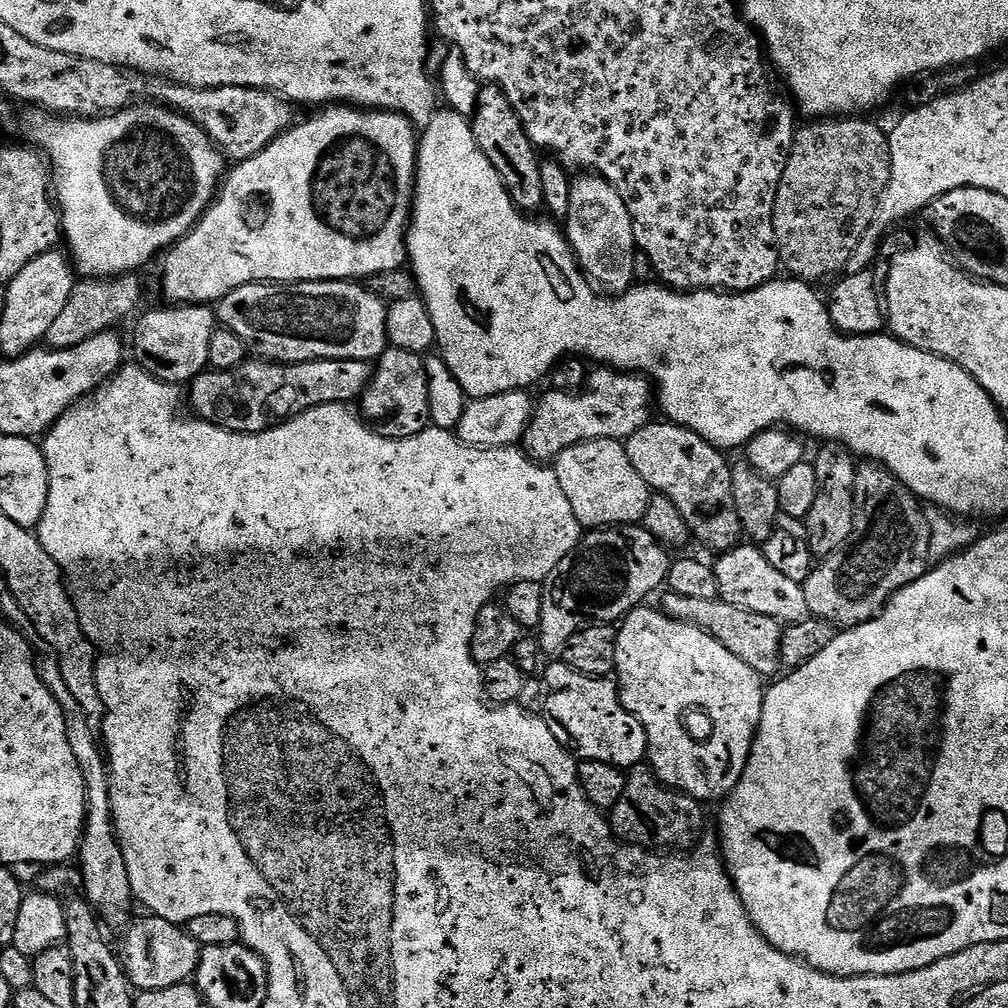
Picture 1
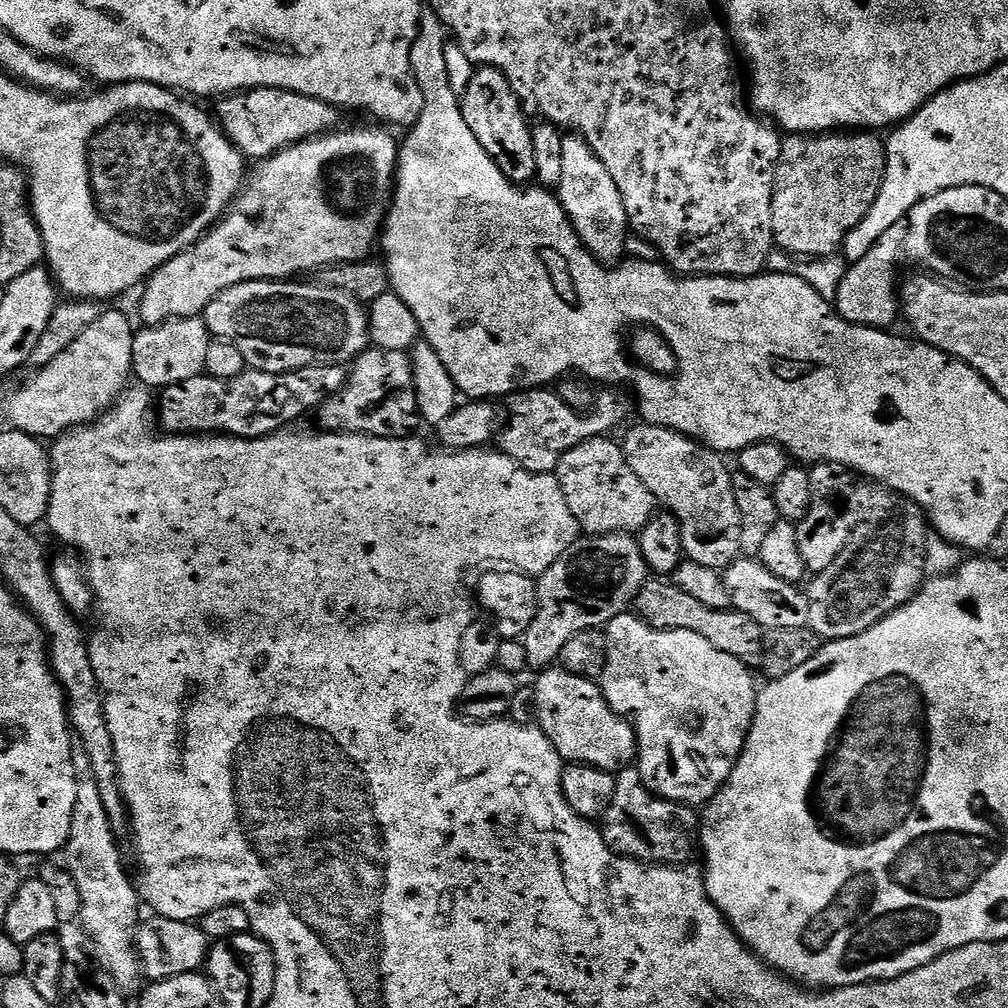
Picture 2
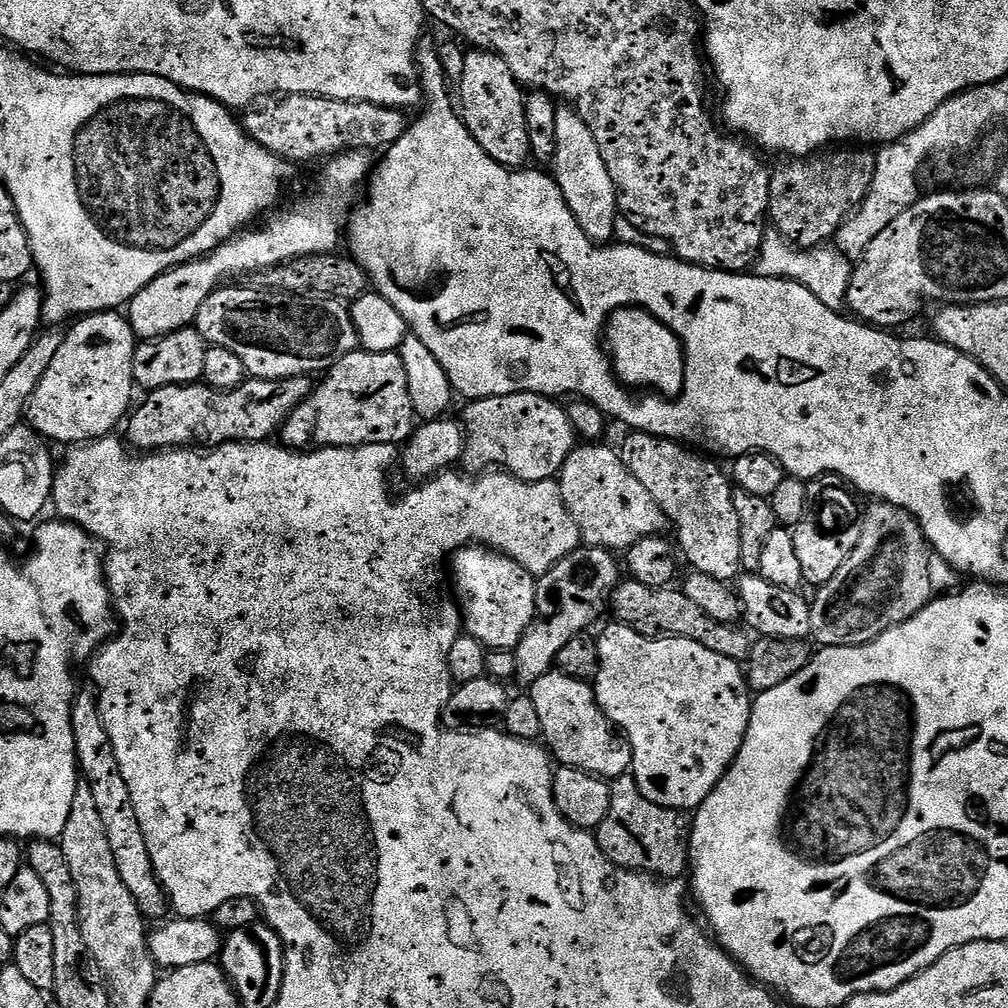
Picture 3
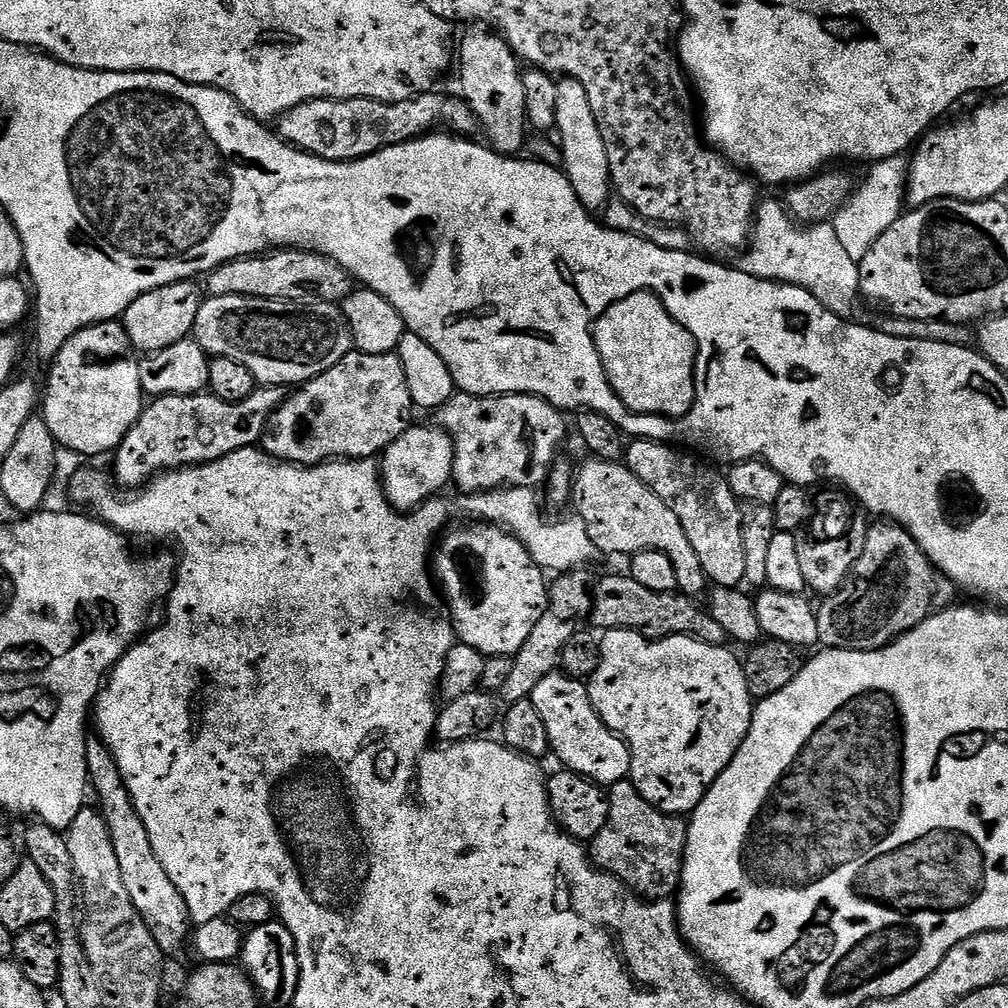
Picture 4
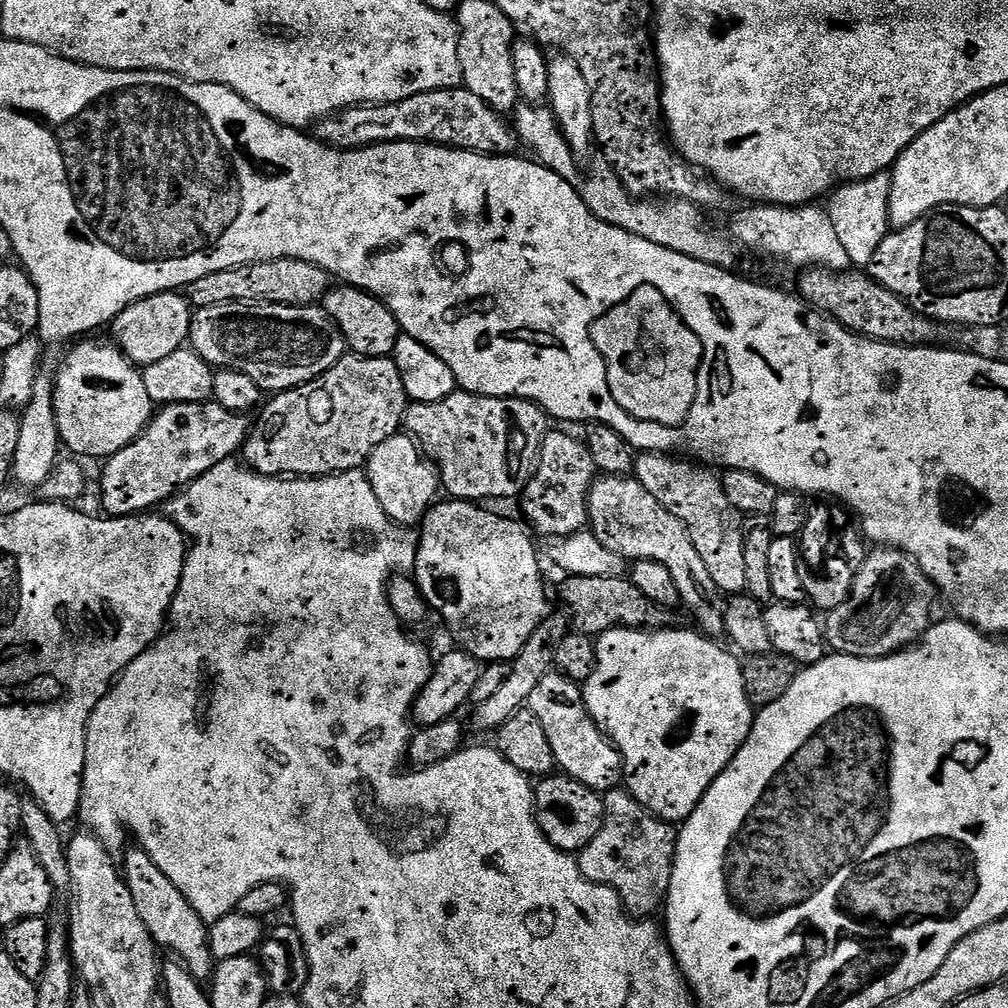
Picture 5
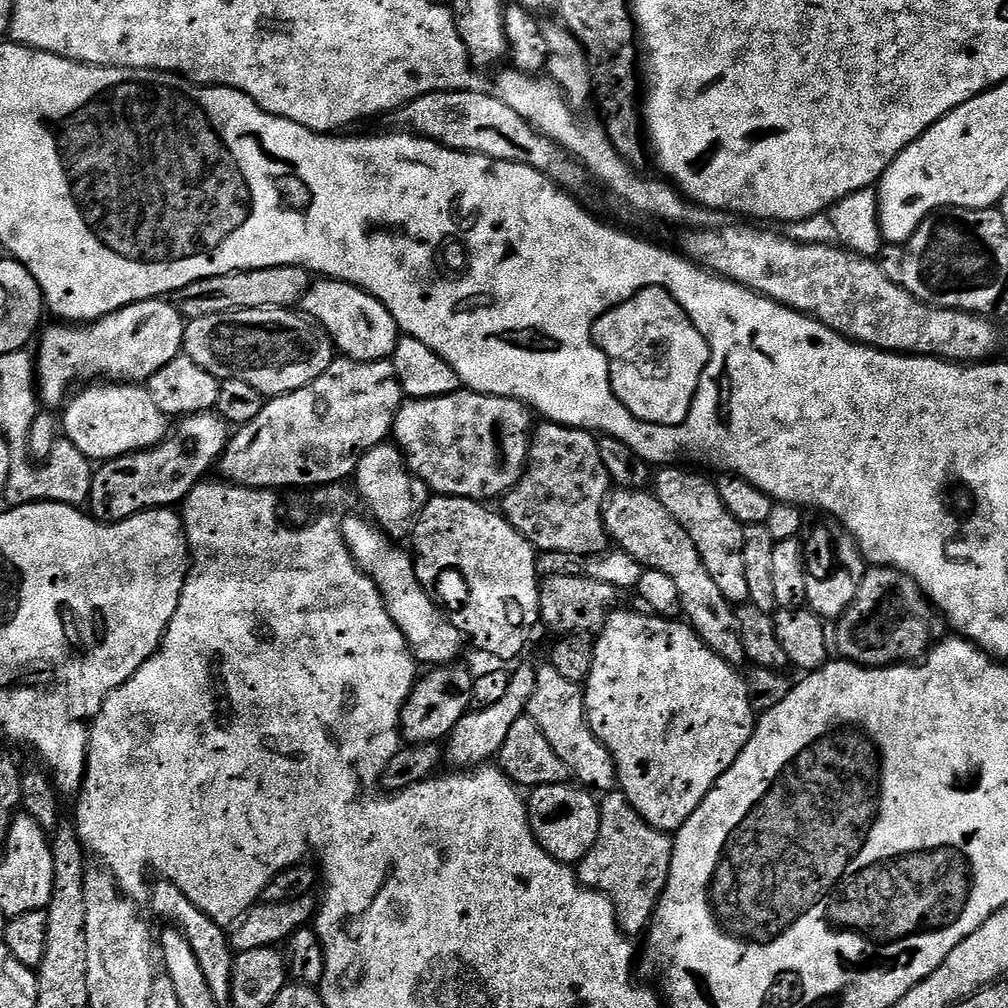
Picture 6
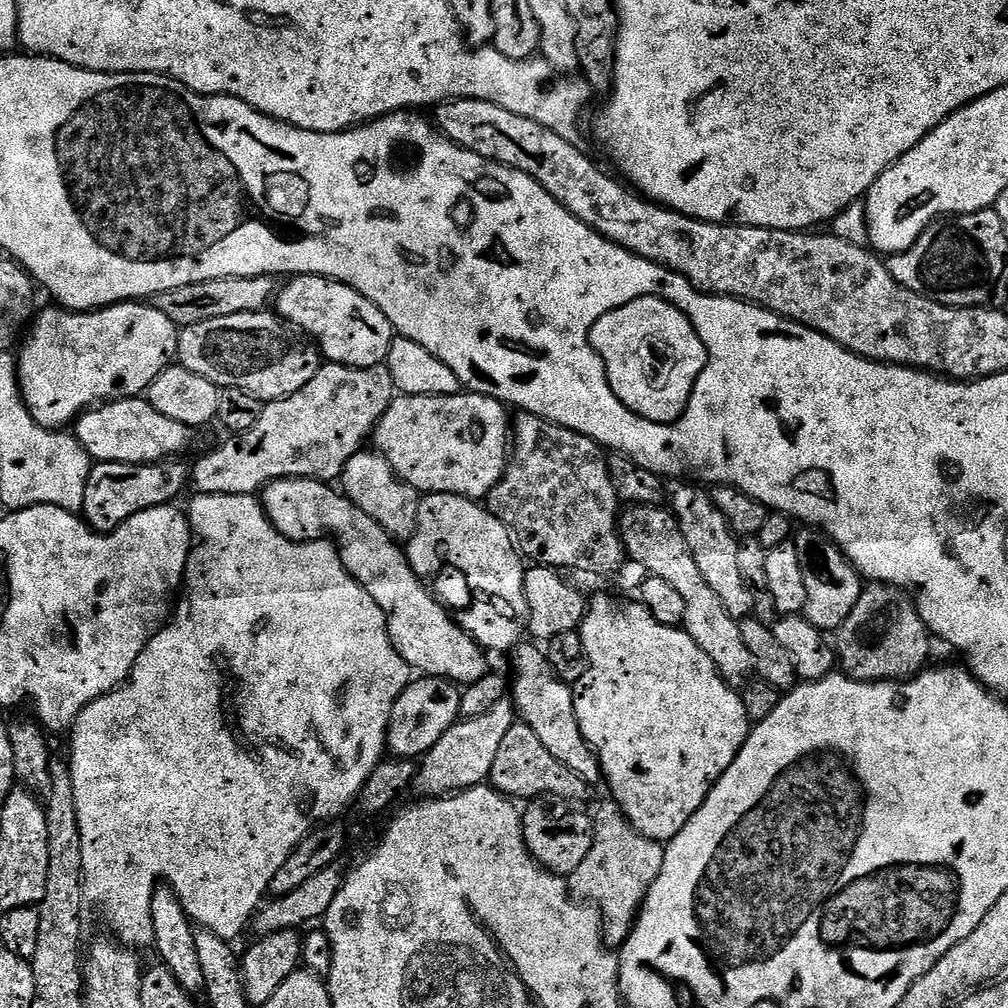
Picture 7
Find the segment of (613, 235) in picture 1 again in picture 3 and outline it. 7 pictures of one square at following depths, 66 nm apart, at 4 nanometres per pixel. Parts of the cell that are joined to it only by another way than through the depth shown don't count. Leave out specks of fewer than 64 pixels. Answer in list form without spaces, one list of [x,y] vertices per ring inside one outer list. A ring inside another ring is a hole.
[[[564,106],[556,113],[558,118],[558,142],[556,143],[556,159],[554,161],[554,179],[562,190],[566,202],[572,213],[578,218],[578,224],[586,230],[589,238],[598,244],[607,244],[613,239],[616,232],[616,216],[618,217],[618,205],[616,202],[616,187],[614,178],[610,178],[610,170],[602,156],[602,150],[587,121],[580,116],[575,107]]]

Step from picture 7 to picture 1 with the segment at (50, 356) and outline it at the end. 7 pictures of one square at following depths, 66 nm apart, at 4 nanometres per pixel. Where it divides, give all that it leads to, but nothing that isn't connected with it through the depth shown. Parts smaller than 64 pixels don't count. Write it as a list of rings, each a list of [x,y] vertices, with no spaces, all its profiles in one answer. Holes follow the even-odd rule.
[[[328,106],[316,110],[309,120],[293,123],[284,132],[266,146],[254,158],[239,161],[236,168],[223,177],[218,188],[218,195],[212,205],[204,211],[201,220],[189,230],[177,244],[167,249],[164,260],[164,277],[160,284],[164,287],[165,301],[176,306],[185,304],[202,304],[212,306],[230,290],[238,290],[238,286],[247,284],[295,284],[309,280],[346,280],[360,282],[374,274],[382,274],[386,270],[404,268],[406,264],[406,233],[414,207],[416,190],[416,150],[418,132],[408,119],[399,112],[381,112],[379,110],[361,110],[355,106]]]

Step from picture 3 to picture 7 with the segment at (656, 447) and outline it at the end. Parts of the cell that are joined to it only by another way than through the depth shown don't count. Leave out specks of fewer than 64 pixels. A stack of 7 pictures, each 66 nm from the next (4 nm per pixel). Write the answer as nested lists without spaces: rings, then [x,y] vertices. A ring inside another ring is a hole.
[[[676,482],[670,488],[670,500],[672,496],[672,504],[670,503],[670,511],[676,517],[676,521],[680,523],[682,534],[686,538],[686,546],[690,546],[690,554],[694,554],[694,562],[698,562],[698,570],[702,570],[702,578],[706,578],[706,582],[710,585],[710,590],[714,590],[714,594],[718,594],[718,598],[722,598],[722,606],[726,606],[726,610],[736,620],[743,621],[745,618],[751,617],[756,611],[756,593],[751,587],[744,584],[742,578],[742,561],[740,561],[740,548],[736,545],[738,536],[732,531],[726,517],[720,512],[718,506],[712,501],[711,495],[707,491],[703,492],[695,483],[680,484],[684,482]]]

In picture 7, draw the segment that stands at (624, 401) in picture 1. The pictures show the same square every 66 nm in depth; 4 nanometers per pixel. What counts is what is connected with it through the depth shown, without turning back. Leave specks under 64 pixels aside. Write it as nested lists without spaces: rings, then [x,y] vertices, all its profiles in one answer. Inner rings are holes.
[[[465,391],[451,396],[397,395],[378,425],[375,447],[390,462],[400,479],[421,494],[449,492],[468,500],[483,501],[504,477],[510,463],[509,409],[499,400]]]

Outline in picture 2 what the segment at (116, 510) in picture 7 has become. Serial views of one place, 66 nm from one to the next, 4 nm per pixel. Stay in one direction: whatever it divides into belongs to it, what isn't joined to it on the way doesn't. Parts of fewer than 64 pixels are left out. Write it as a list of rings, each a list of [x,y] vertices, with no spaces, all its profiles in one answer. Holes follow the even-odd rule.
[[[327,364],[306,366],[297,372],[263,372],[254,368],[238,374],[238,378],[214,378],[207,374],[186,378],[186,382],[159,393],[158,424],[173,436],[219,434],[258,440],[295,425],[292,423],[303,412],[315,413],[321,404],[344,389],[348,374],[349,369],[343,364]]]

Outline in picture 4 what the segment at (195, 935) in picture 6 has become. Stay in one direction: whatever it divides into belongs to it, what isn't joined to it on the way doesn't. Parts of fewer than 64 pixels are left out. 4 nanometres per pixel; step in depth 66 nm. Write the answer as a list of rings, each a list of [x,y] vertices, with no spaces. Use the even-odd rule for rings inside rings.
[[[89,739],[86,746],[86,766],[90,777],[90,788],[100,799],[99,807],[106,826],[110,830],[110,838],[114,842],[114,854],[118,854],[118,866],[122,870],[122,882],[126,882],[126,890],[130,898],[142,914],[146,926],[154,934],[158,946],[164,953],[171,953],[172,928],[184,932],[190,925],[190,913],[186,898],[174,886],[170,874],[158,862],[158,854],[154,854],[154,846],[148,837],[146,826],[134,806],[134,802],[128,793],[128,787],[124,781],[124,775],[120,773],[118,762],[114,754],[108,749],[102,739]]]

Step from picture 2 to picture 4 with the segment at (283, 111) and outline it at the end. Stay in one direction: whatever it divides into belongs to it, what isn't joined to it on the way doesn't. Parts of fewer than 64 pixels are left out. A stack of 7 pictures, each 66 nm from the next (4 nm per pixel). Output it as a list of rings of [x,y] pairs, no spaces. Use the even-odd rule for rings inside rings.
[[[433,90],[430,92],[424,92],[421,96],[415,96],[409,100],[394,102],[393,104],[390,102],[375,100],[374,98],[350,98],[349,100],[307,100],[306,103],[298,105],[297,108],[291,108],[289,112],[286,112],[283,116],[279,117],[278,124],[280,124],[280,128],[278,127],[278,135],[281,136],[282,139],[284,139],[288,144],[292,144],[294,147],[302,149],[304,152],[314,154],[318,158],[326,158],[327,160],[361,160],[370,154],[374,154],[378,150],[386,150],[390,146],[405,144],[406,142],[410,142],[411,140],[417,139],[425,134],[431,133],[433,130],[447,129],[449,133],[455,134],[461,138],[468,138],[473,135],[472,131],[477,131],[478,117],[476,115],[476,111],[474,111],[471,105],[468,104],[467,100],[461,98],[459,95],[456,96],[443,96],[443,94],[440,93],[440,90]]]

